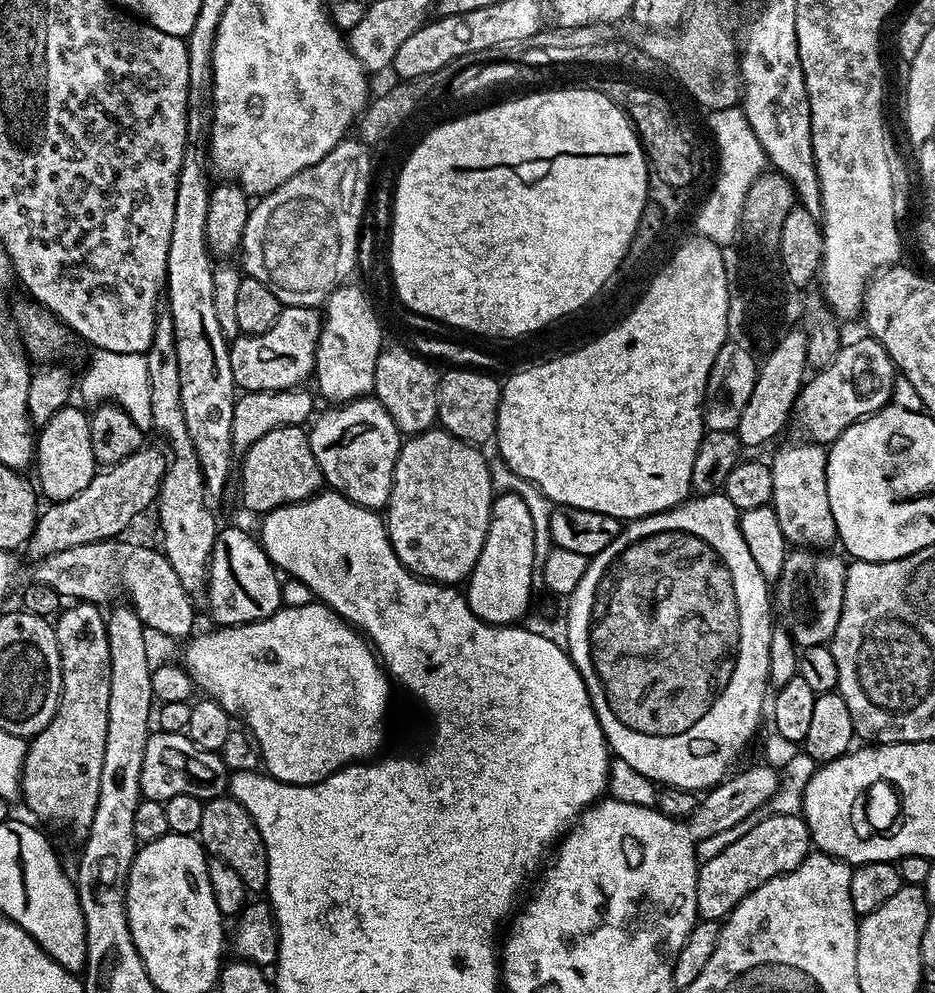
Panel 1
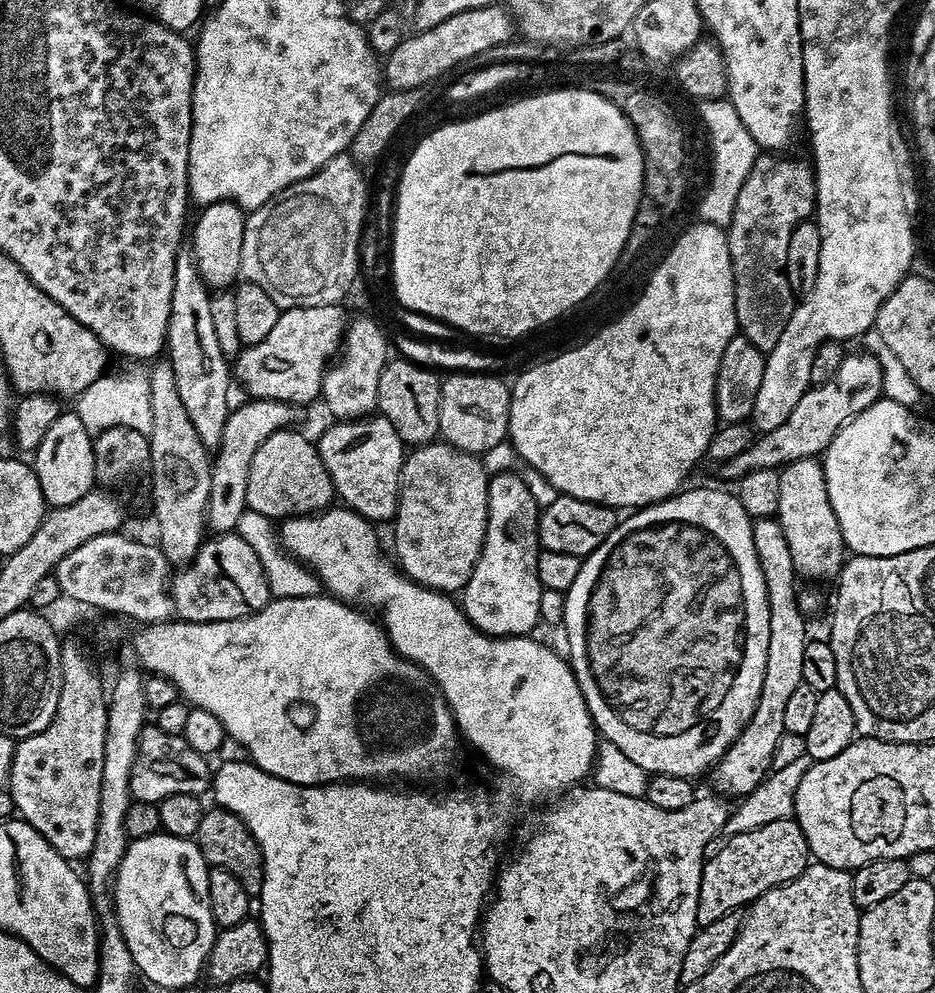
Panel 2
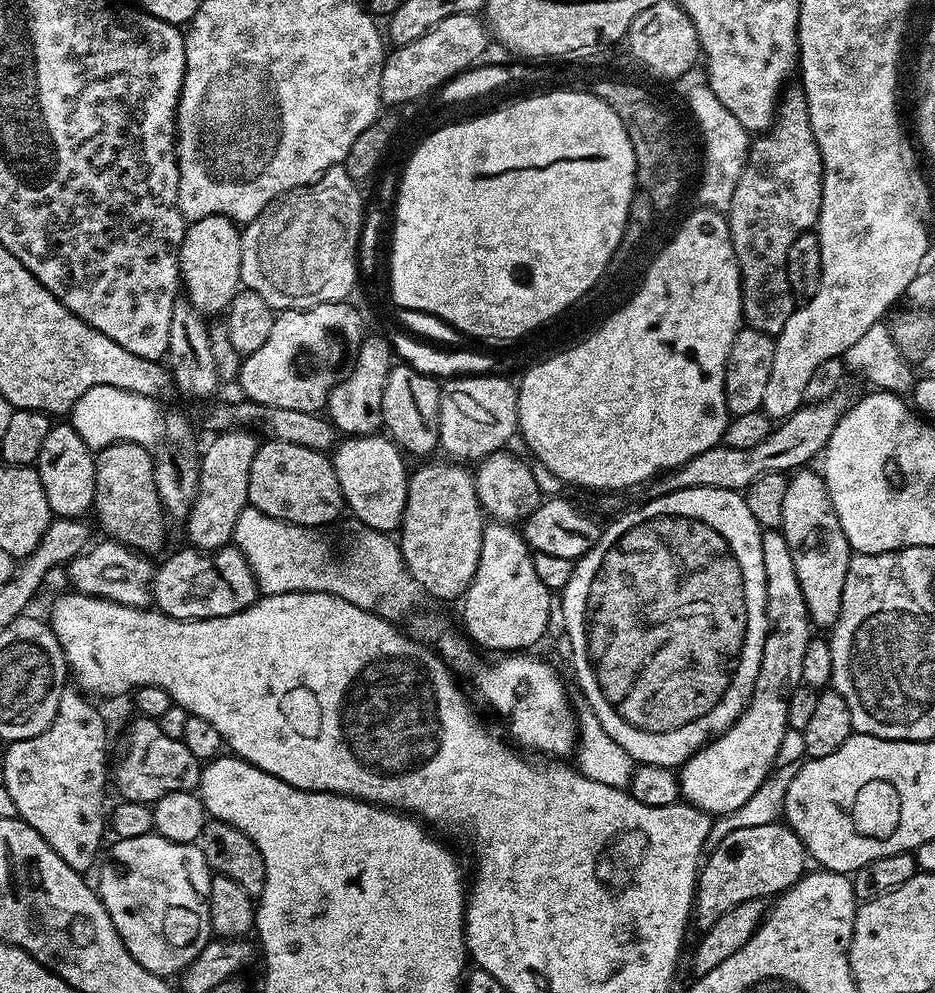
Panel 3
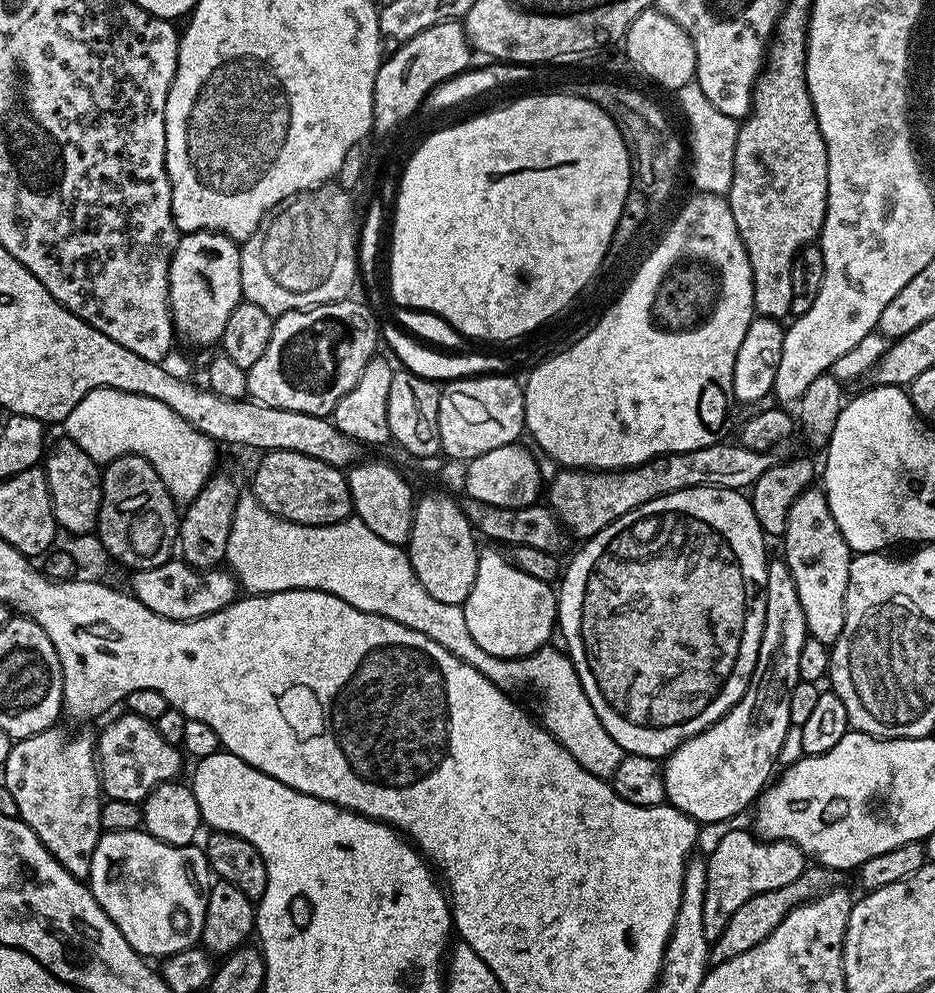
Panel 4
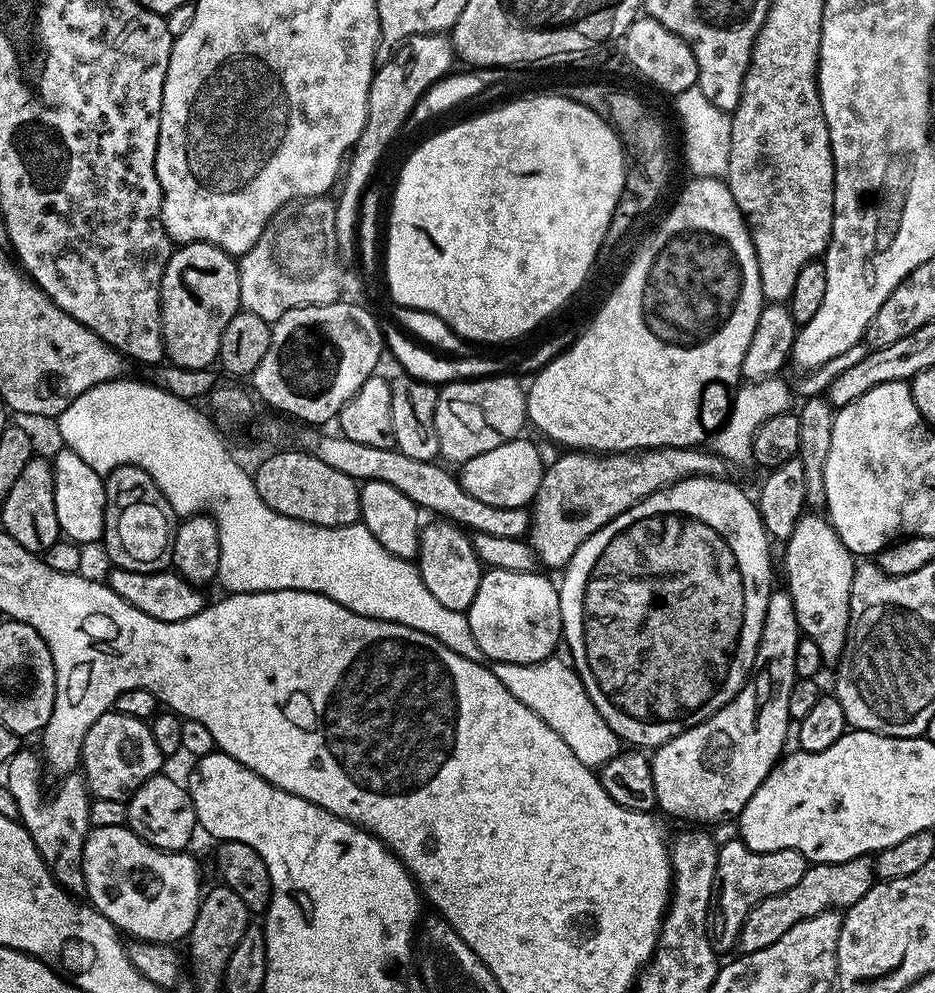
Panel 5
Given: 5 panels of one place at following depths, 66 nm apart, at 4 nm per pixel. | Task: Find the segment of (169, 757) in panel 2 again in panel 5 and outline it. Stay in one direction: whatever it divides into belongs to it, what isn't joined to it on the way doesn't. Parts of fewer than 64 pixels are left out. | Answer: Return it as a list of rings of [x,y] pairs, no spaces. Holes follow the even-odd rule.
[[[113,710],[90,726],[82,741],[80,763],[88,791],[95,799],[127,801],[151,776],[161,775],[166,757],[158,750],[158,742],[154,742],[154,734],[145,721]]]

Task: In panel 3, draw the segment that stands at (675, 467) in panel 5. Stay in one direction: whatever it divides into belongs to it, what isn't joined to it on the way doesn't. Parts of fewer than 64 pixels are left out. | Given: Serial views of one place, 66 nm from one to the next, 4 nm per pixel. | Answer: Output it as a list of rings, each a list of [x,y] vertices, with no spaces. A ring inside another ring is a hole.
[[[846,390],[836,391],[828,400],[805,403],[794,414],[790,414],[785,420],[779,421],[773,427],[772,432],[766,434],[766,438],[762,438],[762,442],[758,442],[758,446],[750,446],[746,450],[738,450],[721,442],[715,448],[702,450],[702,454],[690,458],[690,462],[672,469],[670,472],[665,472],[659,478],[651,481],[646,488],[646,491],[649,492],[647,495],[655,498],[665,496],[671,492],[677,492],[678,490],[686,490],[687,488],[721,488],[731,492],[740,492],[741,490],[747,490],[758,478],[762,478],[762,474],[774,474],[775,472],[791,474],[803,469],[805,466],[811,465],[808,463],[815,456],[817,459],[823,453],[824,447],[830,442],[830,434],[834,434],[834,426],[838,426],[838,422],[852,407],[853,403],[854,396],[851,396]]]

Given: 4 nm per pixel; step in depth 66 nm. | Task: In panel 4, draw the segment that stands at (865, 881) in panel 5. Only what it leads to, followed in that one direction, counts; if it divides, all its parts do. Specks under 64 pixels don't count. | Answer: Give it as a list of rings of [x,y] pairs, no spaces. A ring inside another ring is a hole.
[[[808,866],[790,886],[778,886],[778,890],[766,890],[766,894],[758,894],[750,898],[750,902],[742,902],[738,910],[726,922],[722,934],[710,944],[710,960],[713,965],[720,964],[723,960],[738,958],[738,954],[746,954],[746,950],[754,950],[758,942],[762,942],[768,935],[790,914],[790,910],[797,908],[799,904],[805,904],[808,900],[815,900],[823,892],[831,892],[837,887],[837,869],[823,866]]]

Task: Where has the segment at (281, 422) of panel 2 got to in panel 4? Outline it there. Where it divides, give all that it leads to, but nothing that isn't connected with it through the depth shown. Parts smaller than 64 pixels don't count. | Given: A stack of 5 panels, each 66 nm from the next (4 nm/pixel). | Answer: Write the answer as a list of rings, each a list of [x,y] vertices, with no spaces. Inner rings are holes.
[[[217,471],[209,476],[204,488],[195,498],[187,501],[185,510],[178,520],[178,556],[194,569],[219,568],[225,563],[230,542],[230,526],[234,510],[239,502],[242,489],[236,480],[226,473]]]

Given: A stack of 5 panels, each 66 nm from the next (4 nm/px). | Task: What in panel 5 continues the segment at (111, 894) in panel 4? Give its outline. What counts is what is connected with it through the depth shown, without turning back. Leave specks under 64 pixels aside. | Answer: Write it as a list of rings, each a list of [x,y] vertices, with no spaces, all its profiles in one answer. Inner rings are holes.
[[[125,825],[98,826],[88,833],[86,846],[84,847],[84,877],[86,878],[86,900],[93,908],[96,908],[103,916],[111,922],[125,937],[136,942],[146,944],[170,944],[179,945],[179,940],[187,941],[192,934],[192,927],[198,918],[198,910],[202,899],[202,887],[200,888],[200,868],[196,865],[196,860],[191,856],[191,851],[164,852],[161,848],[155,848],[146,843],[138,834],[134,834],[132,829]]]

